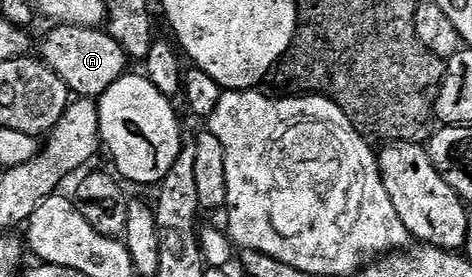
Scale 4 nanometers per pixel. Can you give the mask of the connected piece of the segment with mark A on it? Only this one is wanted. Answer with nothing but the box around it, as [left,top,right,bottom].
[36,24,128,100]

